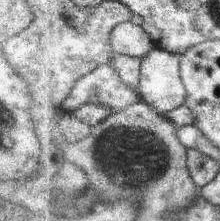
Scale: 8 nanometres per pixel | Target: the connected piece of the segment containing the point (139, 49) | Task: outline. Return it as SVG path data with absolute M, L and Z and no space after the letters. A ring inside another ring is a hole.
M132 21L116 26L112 31L111 41L116 53L138 56L140 59L157 46L155 35Z

